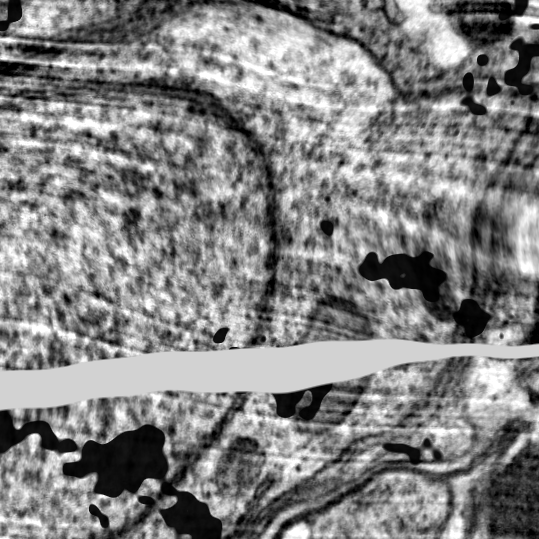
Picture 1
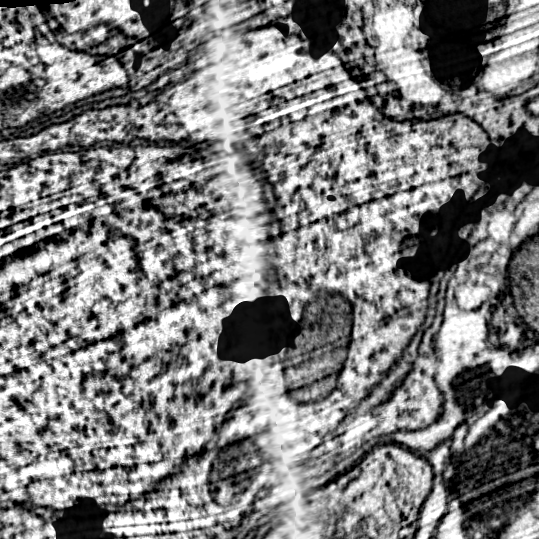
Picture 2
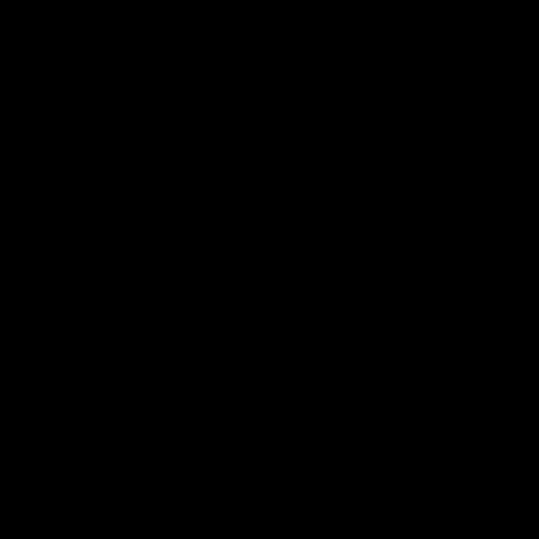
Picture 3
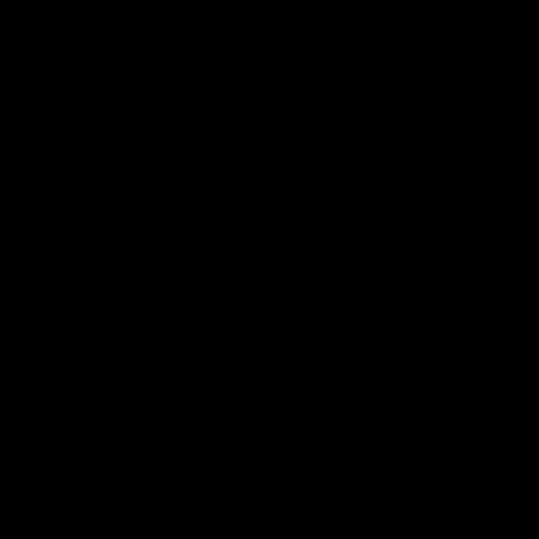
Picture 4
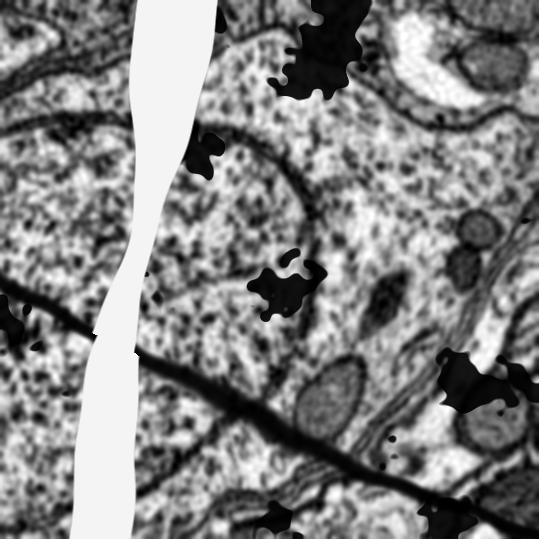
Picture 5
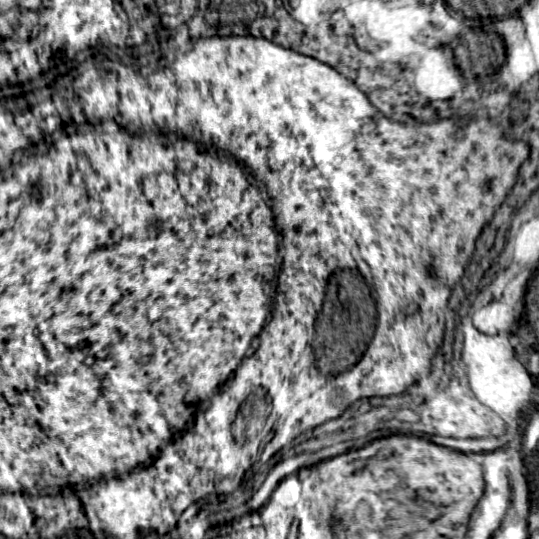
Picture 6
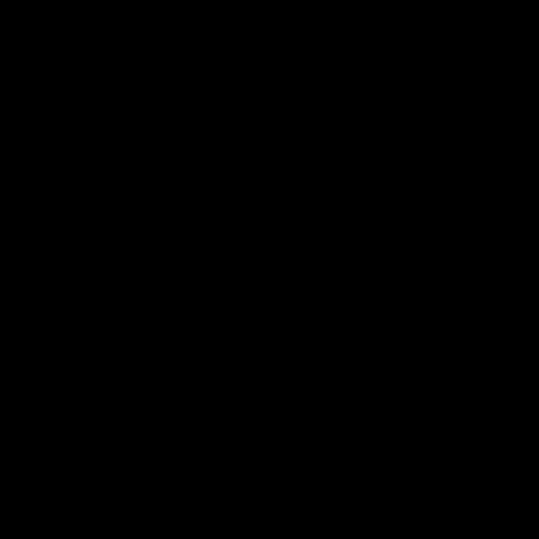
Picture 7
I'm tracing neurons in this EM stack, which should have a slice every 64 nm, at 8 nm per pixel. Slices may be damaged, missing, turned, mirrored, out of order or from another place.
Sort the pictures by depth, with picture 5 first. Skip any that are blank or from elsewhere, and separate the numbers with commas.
5, 2, 1, 6

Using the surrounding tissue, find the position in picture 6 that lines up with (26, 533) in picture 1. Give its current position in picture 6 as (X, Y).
(34, 468)

